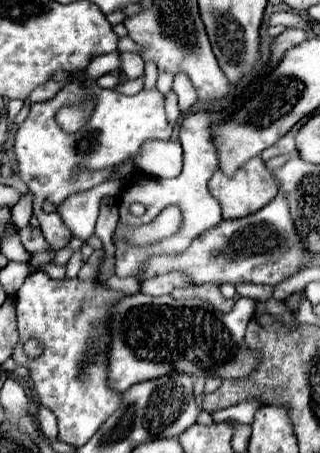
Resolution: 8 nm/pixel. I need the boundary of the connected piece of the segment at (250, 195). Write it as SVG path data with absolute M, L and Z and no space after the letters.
M253 157L233 177L227 177L221 171L217 171L209 179L209 191L221 203L223 219L241 219L243 215L253 215L255 211L263 209L277 195L277 183L275 183L271 171L261 161L261 157Z

